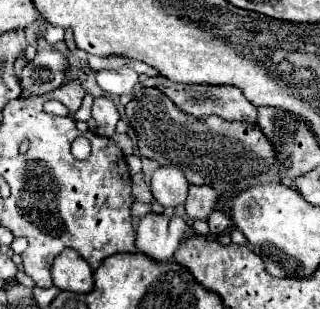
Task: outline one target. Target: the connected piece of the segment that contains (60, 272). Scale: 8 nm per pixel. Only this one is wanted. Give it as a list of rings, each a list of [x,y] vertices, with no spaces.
[[[64,248],[62,254],[56,256],[52,264],[52,280],[54,286],[68,292],[90,292],[94,286],[92,280],[92,268],[88,262],[72,248]]]

